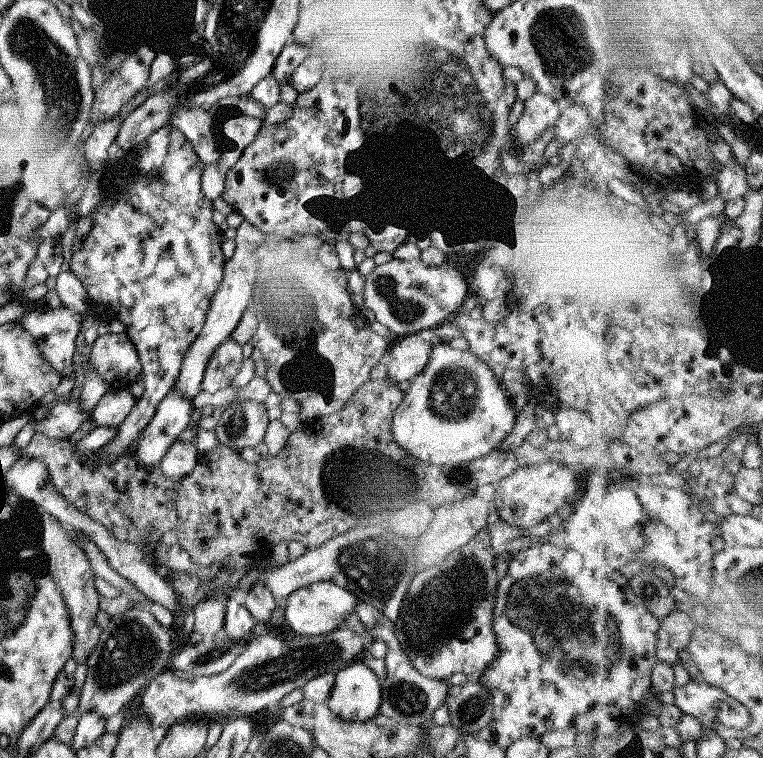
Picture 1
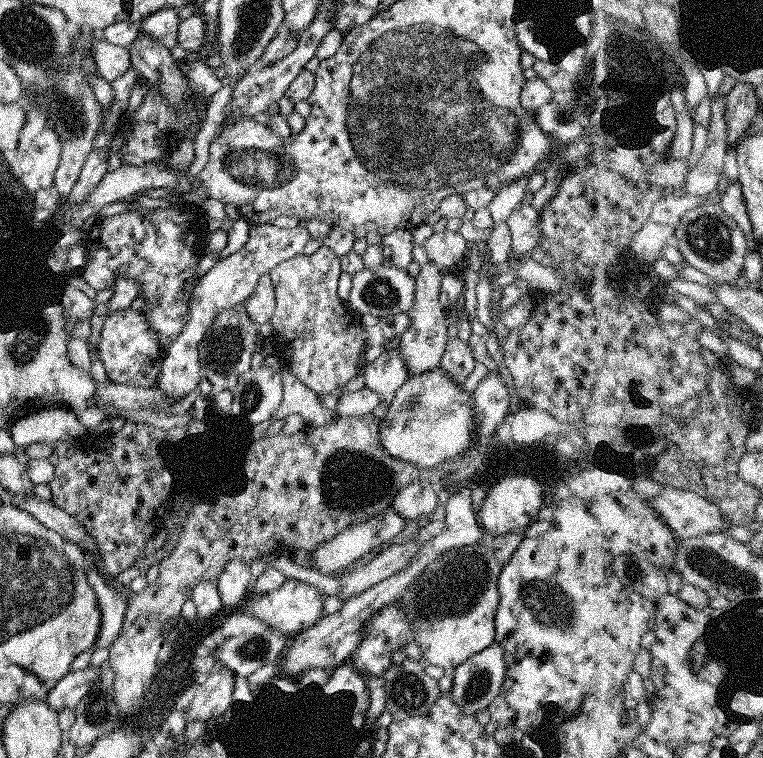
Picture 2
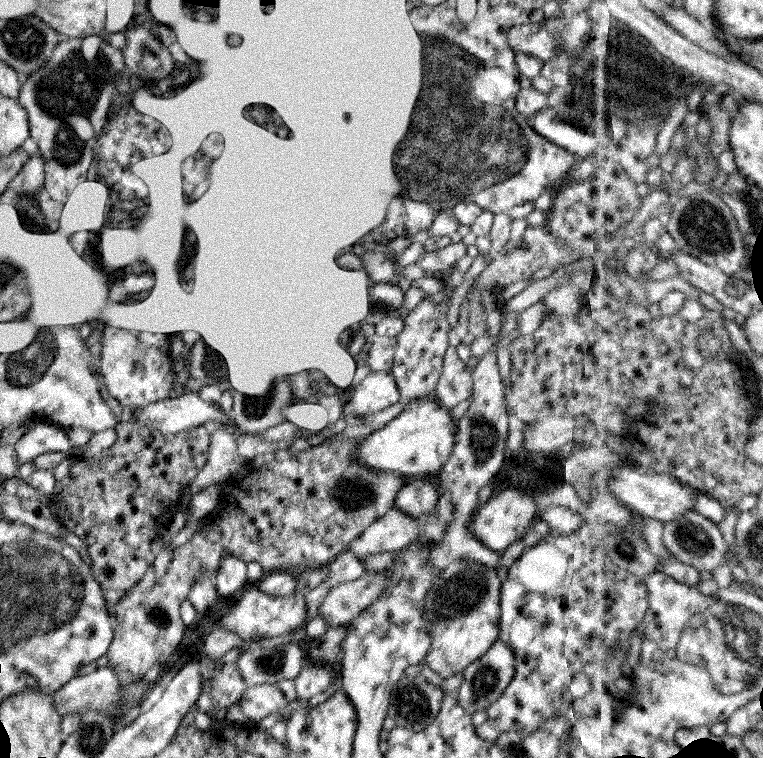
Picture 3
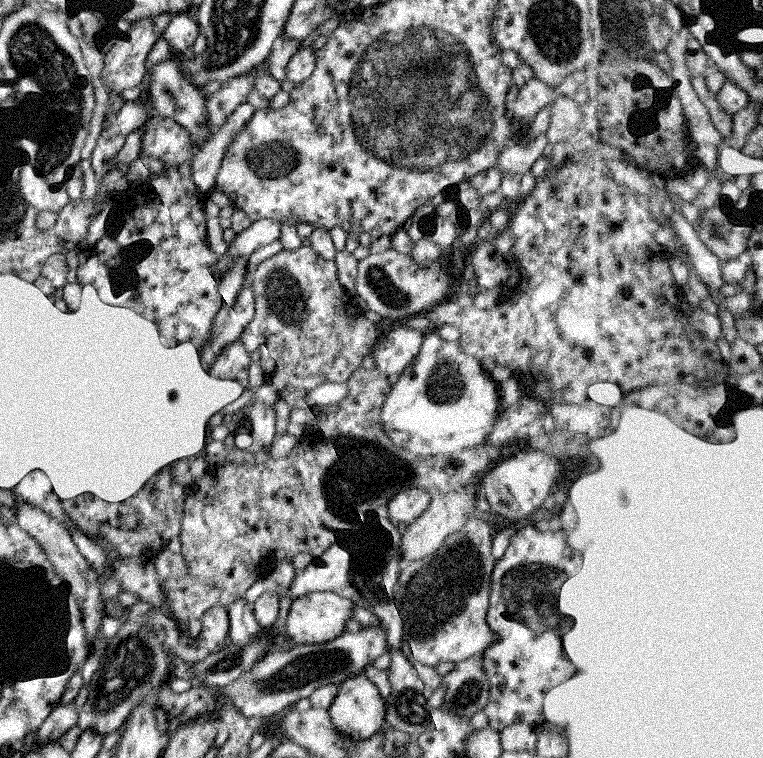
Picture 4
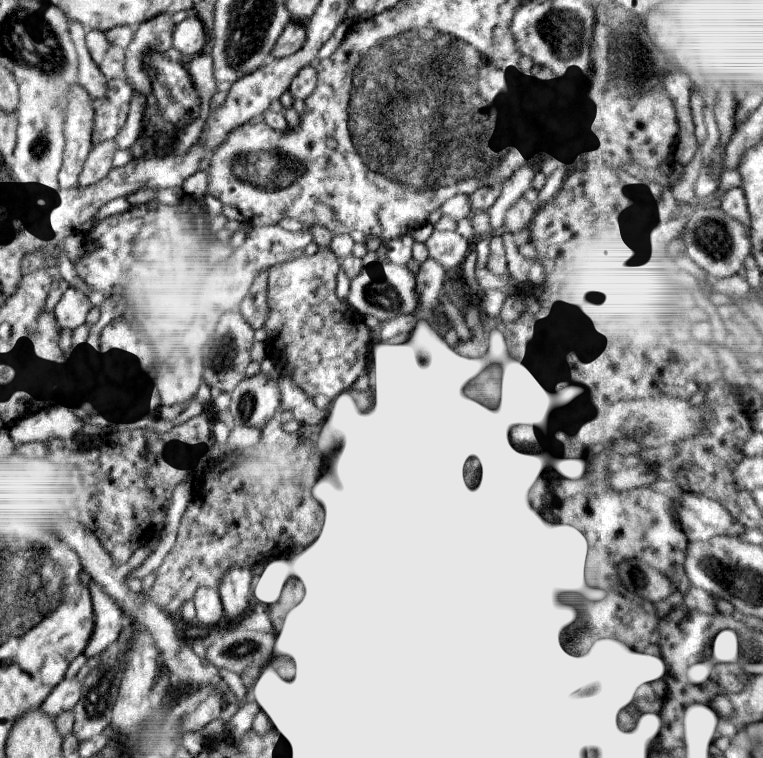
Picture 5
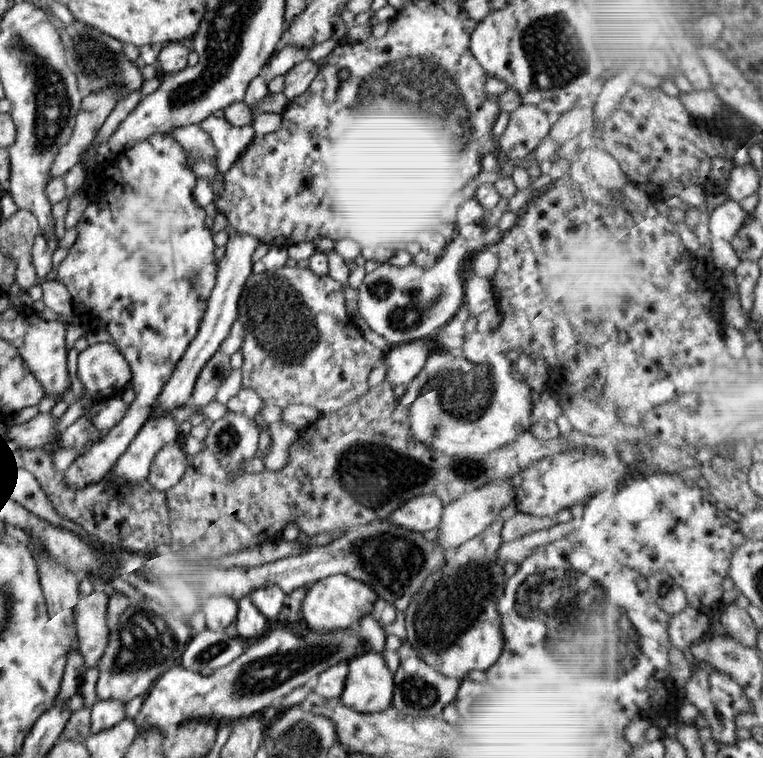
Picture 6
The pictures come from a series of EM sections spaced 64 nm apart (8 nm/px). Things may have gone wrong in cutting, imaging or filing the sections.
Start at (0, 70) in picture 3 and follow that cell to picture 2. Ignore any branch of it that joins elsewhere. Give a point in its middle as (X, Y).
(5, 87)

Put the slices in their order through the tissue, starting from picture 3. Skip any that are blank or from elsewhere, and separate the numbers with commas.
3, 2, 5, 4, 1, 6

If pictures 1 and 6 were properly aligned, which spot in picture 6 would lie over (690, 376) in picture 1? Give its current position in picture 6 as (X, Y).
(700, 369)

